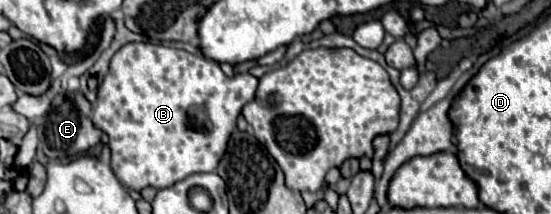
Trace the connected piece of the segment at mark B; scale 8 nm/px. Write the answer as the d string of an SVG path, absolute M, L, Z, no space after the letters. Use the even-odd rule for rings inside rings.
M129 42L125 44L123 48L119 48L115 52L115 56L111 58L111 64L109 64L109 72L105 74L103 82L99 84L99 90L97 90L97 102L93 106L93 126L99 128L103 134L109 136L109 148L111 148L111 170L115 174L115 178L121 182L123 188L127 190L135 190L135 192L141 192L143 188L151 186L151 188L169 188L177 182L181 182L183 178L191 176L191 174L197 174L197 172L213 172L221 160L221 156L225 154L225 148L227 148L227 142L229 142L229 136L233 134L233 130L237 128L237 116L241 114L243 106L253 100L255 92L257 92L257 84L259 80L251 74L235 74L235 76L225 76L221 66L205 56L197 56L197 54L189 54L185 50L175 50L175 48L169 48L169 46L161 46L161 44L149 44L149 42Z

